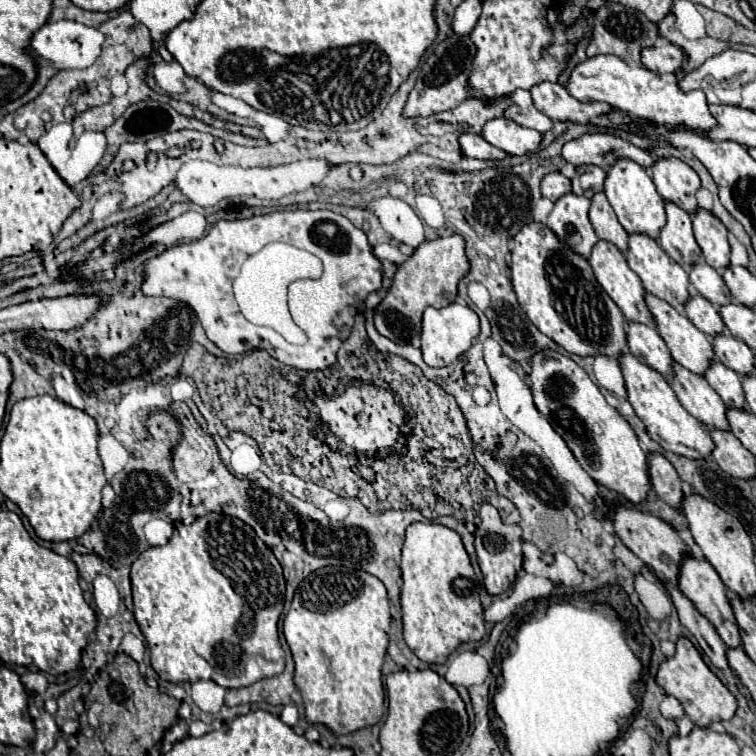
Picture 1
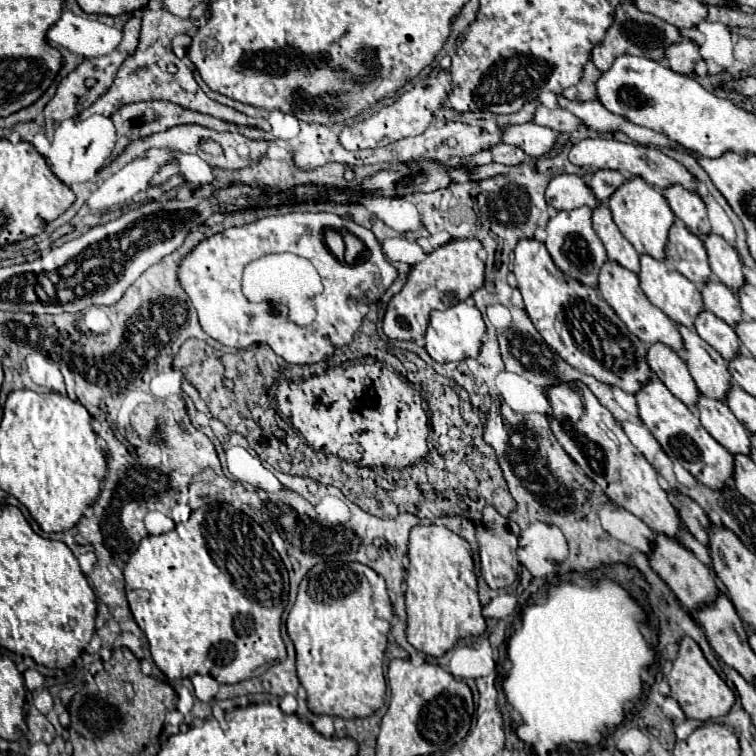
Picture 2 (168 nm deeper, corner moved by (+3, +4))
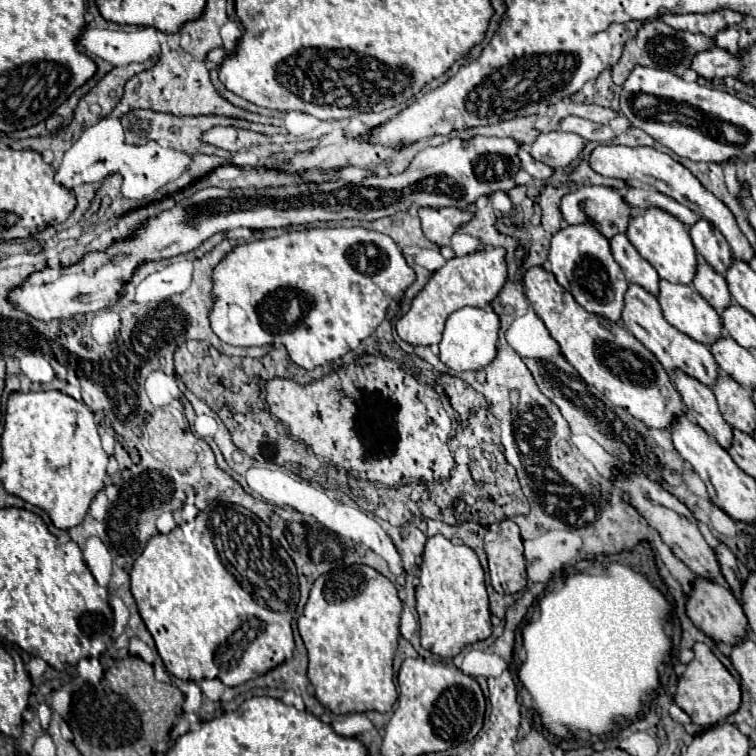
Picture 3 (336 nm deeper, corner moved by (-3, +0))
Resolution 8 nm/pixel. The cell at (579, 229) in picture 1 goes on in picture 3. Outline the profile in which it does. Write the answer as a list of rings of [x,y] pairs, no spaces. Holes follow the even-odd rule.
[[[589,224],[567,226],[551,240],[549,264],[555,280],[571,292],[579,306],[615,324],[621,322],[623,296],[629,288],[629,282],[625,280],[625,276],[621,276],[621,268],[617,268],[617,262],[613,260],[609,248],[609,240],[605,240],[605,236],[601,236],[595,228],[589,228]]]

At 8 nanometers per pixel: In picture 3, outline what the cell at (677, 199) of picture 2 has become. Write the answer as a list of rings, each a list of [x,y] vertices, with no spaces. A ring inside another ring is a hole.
[[[699,220],[697,224],[693,224],[689,234],[697,252],[703,256],[703,260],[715,272],[725,274],[733,260],[731,260],[729,244],[725,244],[725,238],[721,236],[721,232],[717,232],[707,220]]]

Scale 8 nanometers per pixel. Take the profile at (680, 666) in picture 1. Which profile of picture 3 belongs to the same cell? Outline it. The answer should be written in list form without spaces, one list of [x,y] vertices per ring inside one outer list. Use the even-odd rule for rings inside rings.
[[[695,644],[693,652],[695,652],[695,658],[687,664],[685,674],[681,676],[681,680],[677,684],[675,704],[691,716],[693,724],[697,724],[697,726],[715,726],[717,722],[721,722],[727,716],[731,716],[733,712],[737,712],[739,702],[741,702],[739,682],[717,660],[717,656],[709,650],[709,646]]]

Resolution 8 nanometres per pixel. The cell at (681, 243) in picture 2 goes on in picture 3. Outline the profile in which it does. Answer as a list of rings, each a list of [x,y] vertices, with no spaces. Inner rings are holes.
[[[703,260],[697,264],[693,286],[717,312],[723,312],[725,308],[731,306],[731,294],[725,278],[713,272],[713,268],[709,268],[709,264],[705,264]]]

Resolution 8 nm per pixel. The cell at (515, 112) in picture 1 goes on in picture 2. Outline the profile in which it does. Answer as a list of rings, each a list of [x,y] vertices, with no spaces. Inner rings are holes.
[[[537,106],[533,122],[539,124],[539,126],[547,126],[547,128],[551,128],[555,132],[573,132],[573,130],[577,130],[581,126],[579,118],[573,116],[569,110],[563,110],[563,108],[549,110],[545,106]]]

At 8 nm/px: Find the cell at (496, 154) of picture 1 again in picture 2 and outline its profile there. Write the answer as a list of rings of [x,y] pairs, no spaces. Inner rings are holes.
[[[495,144],[489,148],[491,154],[493,154],[493,162],[499,162],[499,164],[507,164],[507,166],[515,166],[515,164],[521,164],[525,162],[525,152],[515,148],[515,146],[509,146],[509,144]]]

